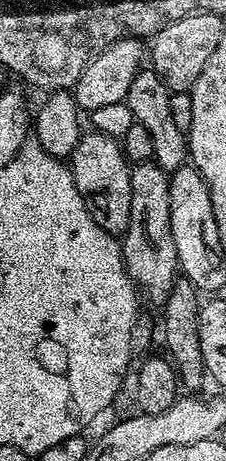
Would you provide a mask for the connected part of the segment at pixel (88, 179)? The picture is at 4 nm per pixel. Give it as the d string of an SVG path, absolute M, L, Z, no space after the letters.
M97 131L83 132L82 138L69 155L68 164L70 174L74 176L76 191L80 191L87 211L92 215L92 219L96 219L98 226L115 235L122 235L125 229L129 230L132 211L132 165L123 153L121 144L115 138Z

